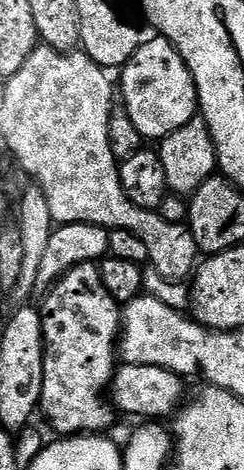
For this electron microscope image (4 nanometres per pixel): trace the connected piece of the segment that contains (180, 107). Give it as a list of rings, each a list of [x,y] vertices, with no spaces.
[[[154,34],[151,37],[139,43],[136,54],[132,54],[120,69],[120,100],[136,130],[140,130],[143,141],[161,142],[172,130],[180,130],[180,126],[196,119],[200,109],[196,82],[176,46],[163,36]]]

